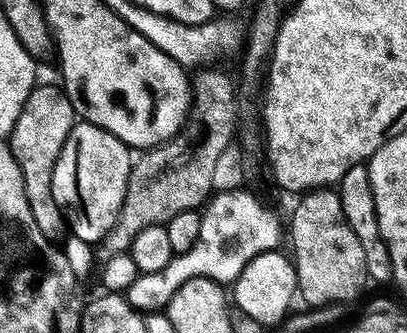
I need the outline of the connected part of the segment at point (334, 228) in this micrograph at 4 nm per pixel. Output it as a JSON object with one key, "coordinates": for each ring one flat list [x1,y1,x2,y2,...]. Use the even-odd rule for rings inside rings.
{"coordinates":[[314,189,305,193,292,212,290,238,294,246,299,297,307,307,350,302,367,281,364,250,344,218,335,189]]}

